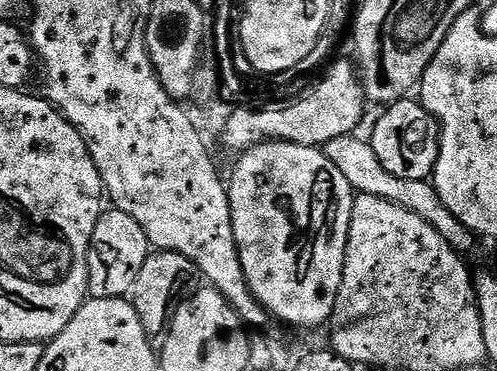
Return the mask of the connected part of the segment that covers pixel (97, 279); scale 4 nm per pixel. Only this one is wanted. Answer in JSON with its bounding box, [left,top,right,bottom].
[88,209,150,299]

